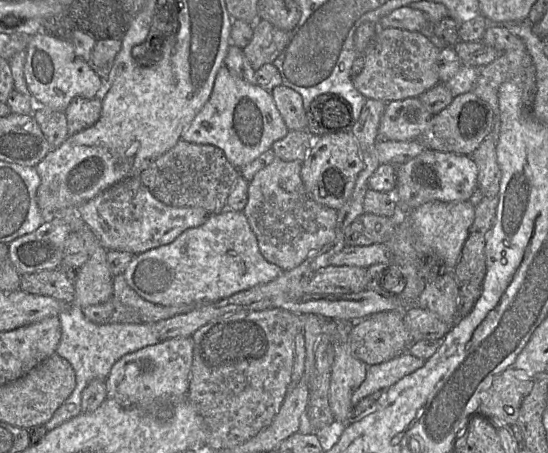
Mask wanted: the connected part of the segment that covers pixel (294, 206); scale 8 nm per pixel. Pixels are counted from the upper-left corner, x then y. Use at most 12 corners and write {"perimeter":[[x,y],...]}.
{"perimeter":[[276,157],[243,210],[283,271],[335,237],[337,210],[310,197],[302,162]]}

